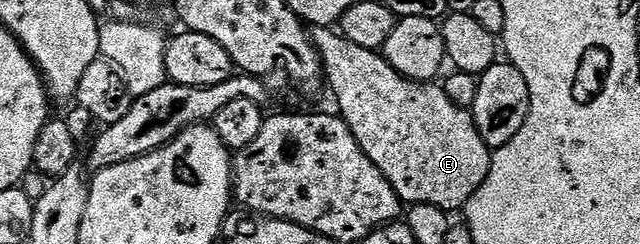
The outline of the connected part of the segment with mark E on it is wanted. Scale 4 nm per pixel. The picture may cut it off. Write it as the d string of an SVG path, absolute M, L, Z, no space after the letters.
M333 26L314 27L310 31L310 40L322 57L328 91L330 87L338 102L337 114L346 122L348 129L352 129L352 137L356 137L360 149L364 149L372 165L384 173L403 204L427 203L454 213L458 206L459 210L469 203L476 189L480 189L488 177L492 154L492 148L484 141L484 137L480 137L480 129L476 129L473 114L452 102L445 86L434 81L418 83L404 77L386 59L385 54L360 49L360 45L345 39Z

